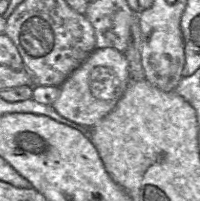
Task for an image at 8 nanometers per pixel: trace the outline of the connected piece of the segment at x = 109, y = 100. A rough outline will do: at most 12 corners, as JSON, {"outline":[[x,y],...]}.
{"outline":[[96,48],[51,106],[92,128],[130,80],[124,53]]}

